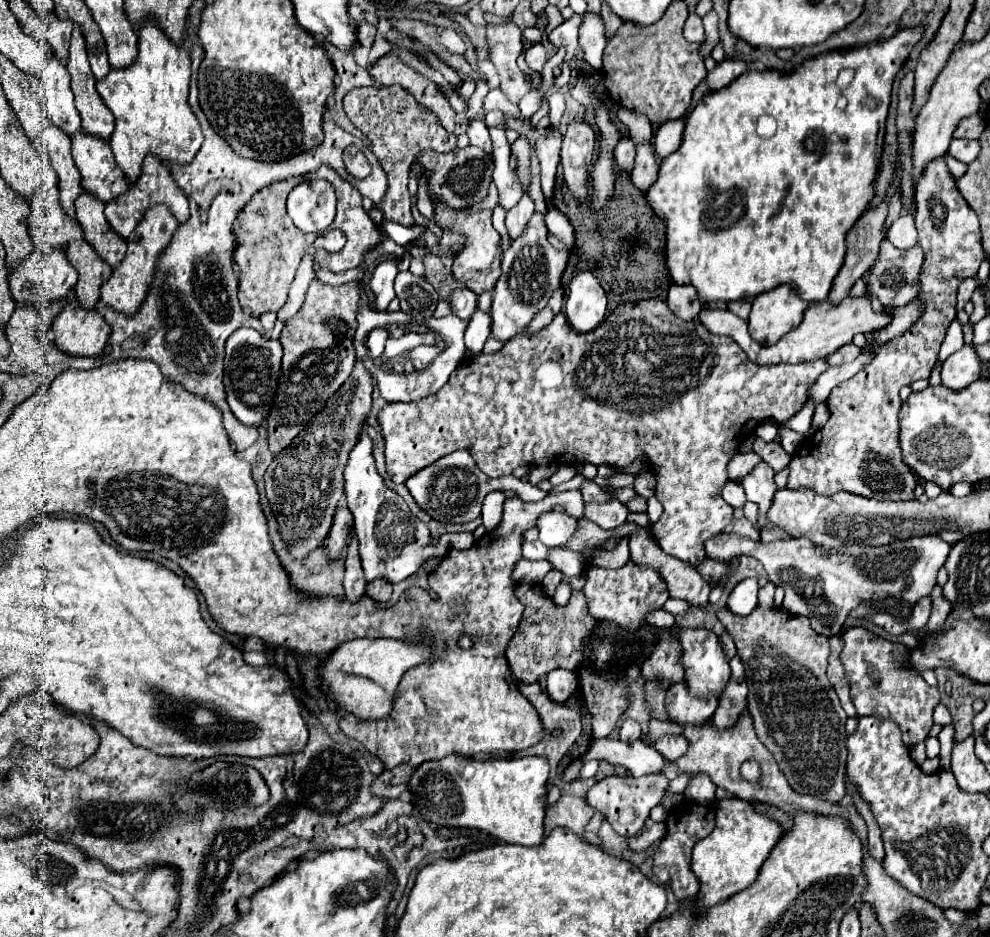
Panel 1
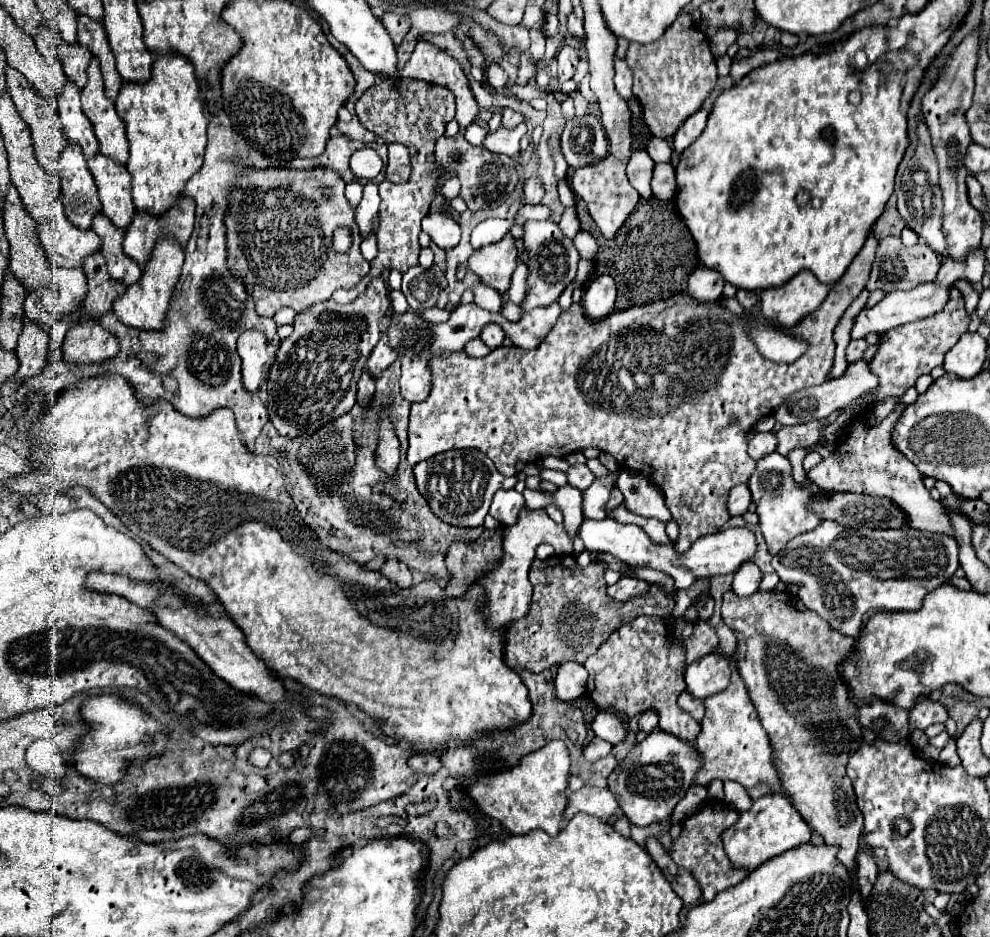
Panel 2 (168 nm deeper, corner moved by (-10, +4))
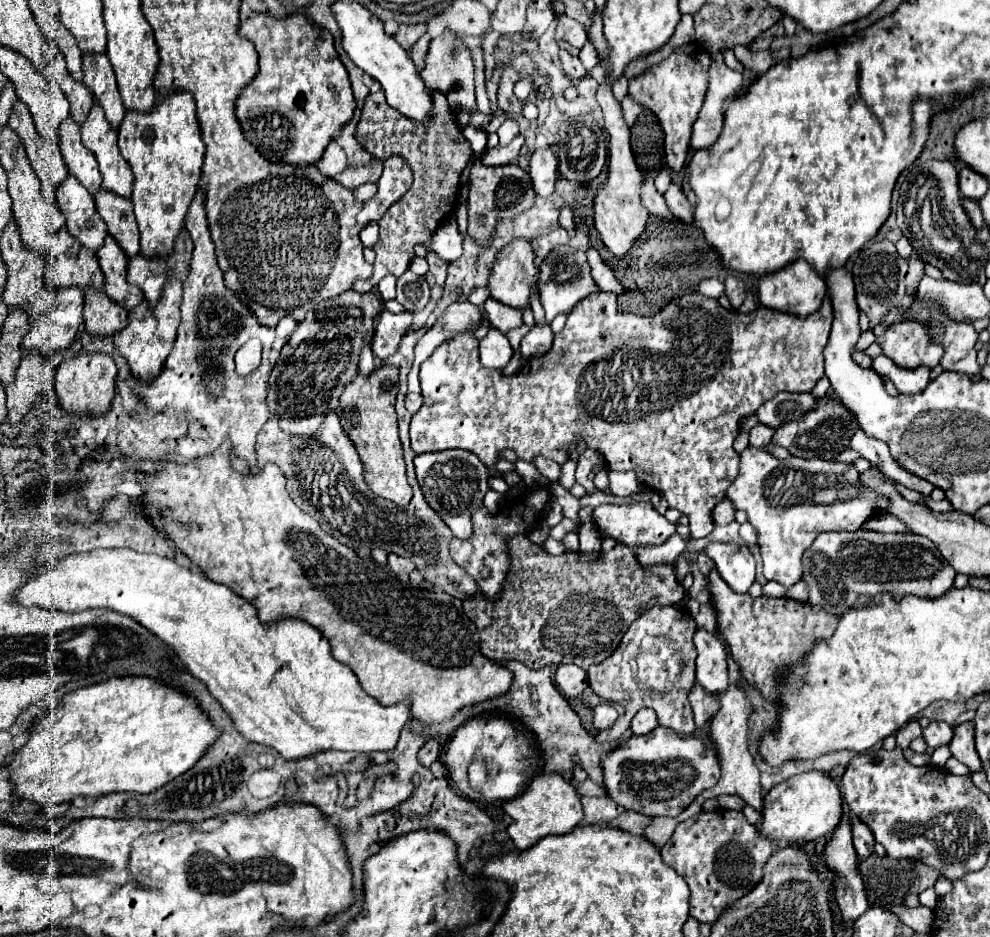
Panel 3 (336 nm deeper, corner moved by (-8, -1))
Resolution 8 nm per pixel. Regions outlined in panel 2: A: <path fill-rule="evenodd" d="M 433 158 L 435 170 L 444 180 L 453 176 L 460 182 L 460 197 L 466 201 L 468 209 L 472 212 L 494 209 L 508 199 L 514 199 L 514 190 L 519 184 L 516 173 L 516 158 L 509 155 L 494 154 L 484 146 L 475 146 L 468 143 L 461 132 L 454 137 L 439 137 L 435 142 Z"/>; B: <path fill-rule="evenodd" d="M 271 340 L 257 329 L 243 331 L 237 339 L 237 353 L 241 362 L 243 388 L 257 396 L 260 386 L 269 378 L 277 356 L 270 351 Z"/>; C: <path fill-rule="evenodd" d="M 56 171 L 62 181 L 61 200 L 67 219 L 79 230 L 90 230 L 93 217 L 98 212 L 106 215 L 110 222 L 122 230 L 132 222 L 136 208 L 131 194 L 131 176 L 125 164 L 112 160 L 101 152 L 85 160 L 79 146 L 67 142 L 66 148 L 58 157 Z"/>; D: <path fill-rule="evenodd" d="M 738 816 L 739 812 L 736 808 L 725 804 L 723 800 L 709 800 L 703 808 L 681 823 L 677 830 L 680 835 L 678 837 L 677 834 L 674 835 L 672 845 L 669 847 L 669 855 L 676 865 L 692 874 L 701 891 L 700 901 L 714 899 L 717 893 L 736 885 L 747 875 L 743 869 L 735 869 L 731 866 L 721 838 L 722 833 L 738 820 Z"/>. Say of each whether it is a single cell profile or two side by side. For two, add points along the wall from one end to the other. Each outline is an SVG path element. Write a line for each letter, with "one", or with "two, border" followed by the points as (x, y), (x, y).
A: one
B: one
C: two, border (87, 160), (87, 169), (94, 181), (101, 204), (101, 211)
D: one

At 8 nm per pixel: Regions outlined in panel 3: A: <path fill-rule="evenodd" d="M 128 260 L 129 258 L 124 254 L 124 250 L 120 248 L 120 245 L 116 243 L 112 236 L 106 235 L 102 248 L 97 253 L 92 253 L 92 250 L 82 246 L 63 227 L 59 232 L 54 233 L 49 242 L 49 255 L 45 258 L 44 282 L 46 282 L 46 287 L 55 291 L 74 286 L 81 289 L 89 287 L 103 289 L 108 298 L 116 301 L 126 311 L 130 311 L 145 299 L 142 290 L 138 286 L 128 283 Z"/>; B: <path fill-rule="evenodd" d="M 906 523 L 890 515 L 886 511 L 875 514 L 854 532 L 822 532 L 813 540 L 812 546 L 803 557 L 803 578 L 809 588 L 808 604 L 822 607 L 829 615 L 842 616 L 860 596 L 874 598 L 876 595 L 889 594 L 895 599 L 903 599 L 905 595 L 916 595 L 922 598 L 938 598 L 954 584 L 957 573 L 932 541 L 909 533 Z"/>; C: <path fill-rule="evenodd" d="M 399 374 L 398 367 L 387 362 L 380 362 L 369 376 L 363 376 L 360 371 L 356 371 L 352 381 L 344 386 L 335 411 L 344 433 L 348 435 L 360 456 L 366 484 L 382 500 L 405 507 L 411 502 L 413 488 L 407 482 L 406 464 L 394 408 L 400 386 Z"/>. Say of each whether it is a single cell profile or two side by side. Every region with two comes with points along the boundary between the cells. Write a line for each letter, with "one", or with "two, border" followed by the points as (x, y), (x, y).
A: two, border (96, 253), (95, 256), (99, 269), (104, 278), (103, 288)
B: two, border (861, 529), (880, 532), (907, 532)
C: one

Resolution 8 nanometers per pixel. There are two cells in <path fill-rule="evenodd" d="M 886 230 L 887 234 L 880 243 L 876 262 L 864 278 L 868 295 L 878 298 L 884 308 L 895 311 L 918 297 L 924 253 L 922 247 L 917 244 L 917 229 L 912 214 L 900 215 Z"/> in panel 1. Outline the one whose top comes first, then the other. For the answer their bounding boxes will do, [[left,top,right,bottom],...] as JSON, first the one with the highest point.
[[885,214,917,249],[865,239,924,311]]

